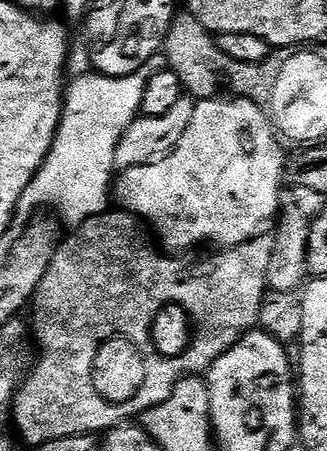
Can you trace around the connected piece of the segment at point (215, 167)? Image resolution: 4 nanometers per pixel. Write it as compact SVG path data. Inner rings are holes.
M216 97L213 99L205 99L196 102L195 112L193 113L193 121L189 121L189 129L185 129L185 133L181 137L181 141L177 141L177 145L169 154L163 158L155 160L154 163L146 163L145 165L137 165L130 167L128 171L119 171L117 178L113 183L113 199L122 210L131 212L132 215L139 216L140 220L152 232L153 230L159 234L158 242L162 244L168 252L171 253L187 253L192 249L199 249L202 243L212 243L210 246L215 249L232 247L233 245L241 245L250 239L256 239L258 235L268 234L267 226L276 222L281 206L281 198L279 199L279 190L285 184L285 155L283 159L283 151L280 140L276 138L276 130L271 125L271 120L263 114L262 109L258 105L251 102L250 99L241 99L238 97Z

